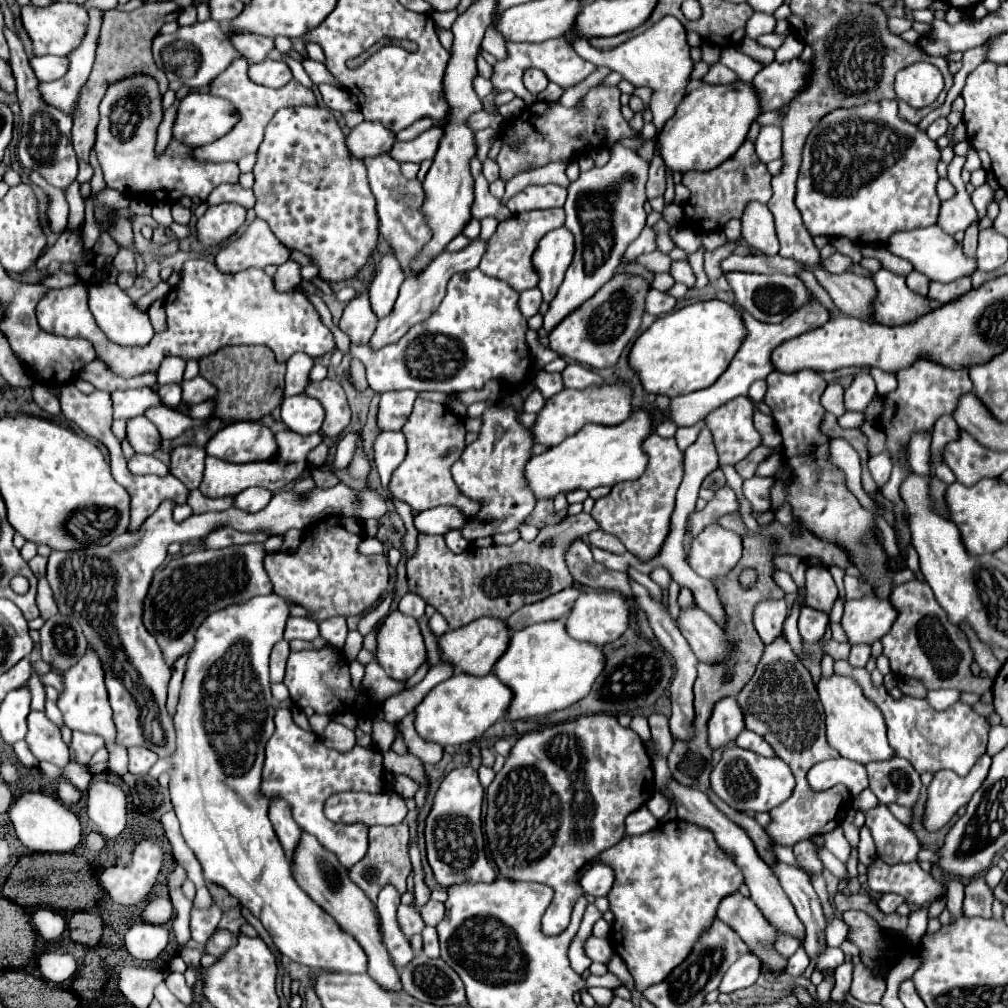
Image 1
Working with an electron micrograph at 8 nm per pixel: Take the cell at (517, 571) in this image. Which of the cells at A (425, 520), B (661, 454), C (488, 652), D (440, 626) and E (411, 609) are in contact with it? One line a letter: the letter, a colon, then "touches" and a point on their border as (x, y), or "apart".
A: touches (431, 534)
B: touches (595, 520)
C: touches (476, 619)
D: touches (444, 618)
E: touches (418, 595)

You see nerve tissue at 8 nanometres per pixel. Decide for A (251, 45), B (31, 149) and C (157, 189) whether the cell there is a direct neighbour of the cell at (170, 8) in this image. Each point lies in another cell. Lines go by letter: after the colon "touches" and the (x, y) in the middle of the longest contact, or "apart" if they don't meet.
A: apart
B: touches (73, 147)
C: touches (114, 84)

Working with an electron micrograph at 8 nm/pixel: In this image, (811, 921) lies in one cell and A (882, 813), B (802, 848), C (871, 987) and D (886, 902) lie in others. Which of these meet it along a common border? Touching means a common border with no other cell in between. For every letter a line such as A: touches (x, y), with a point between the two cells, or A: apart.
A: apart
B: touches (804, 871)
C: apart
D: apart

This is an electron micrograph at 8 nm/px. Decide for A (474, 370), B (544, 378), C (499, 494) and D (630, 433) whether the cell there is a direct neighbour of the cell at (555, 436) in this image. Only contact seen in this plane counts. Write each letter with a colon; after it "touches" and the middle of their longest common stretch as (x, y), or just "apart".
A: apart
B: touches (556, 393)
C: touches (530, 436)
D: touches (590, 424)

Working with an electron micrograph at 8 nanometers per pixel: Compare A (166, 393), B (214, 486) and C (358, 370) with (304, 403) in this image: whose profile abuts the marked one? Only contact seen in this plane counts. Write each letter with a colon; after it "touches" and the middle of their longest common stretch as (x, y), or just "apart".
A: apart
B: touches (301, 433)
C: apart

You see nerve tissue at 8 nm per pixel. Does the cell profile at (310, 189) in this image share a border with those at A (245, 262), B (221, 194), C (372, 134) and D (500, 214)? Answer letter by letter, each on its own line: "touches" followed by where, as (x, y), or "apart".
A: touches (274, 233)
B: touches (254, 197)
C: touches (350, 152)
D: apart

